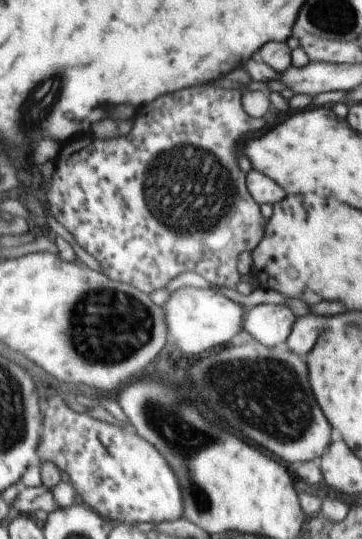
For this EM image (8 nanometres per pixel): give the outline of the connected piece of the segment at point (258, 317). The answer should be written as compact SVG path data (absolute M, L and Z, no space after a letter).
M262 304L244 310L243 329L265 347L275 347L287 339L295 322L287 306Z

